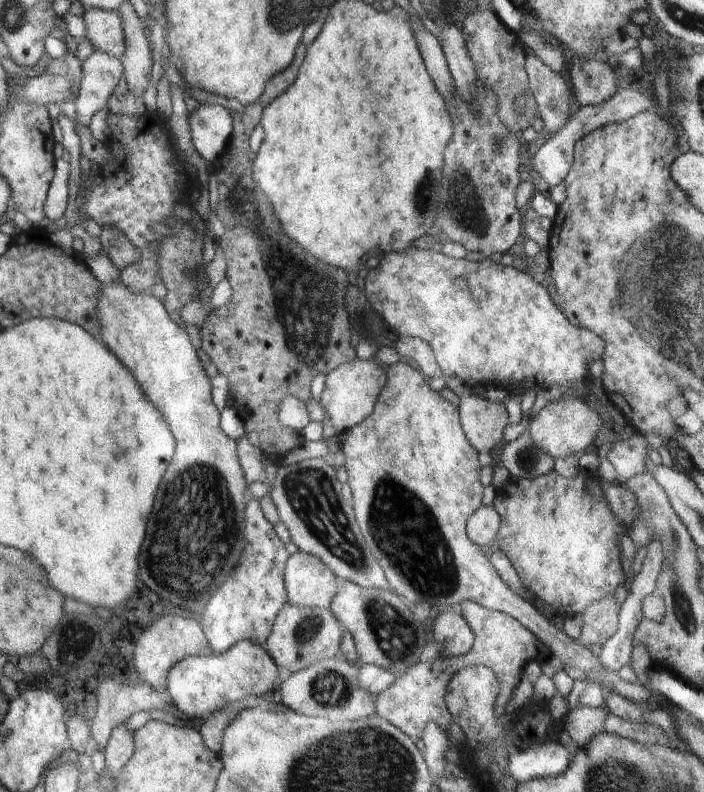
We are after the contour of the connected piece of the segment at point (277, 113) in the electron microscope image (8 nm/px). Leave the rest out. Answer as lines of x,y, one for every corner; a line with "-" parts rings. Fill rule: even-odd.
340,2
332,8
332,16
328,14
322,34
308,46
306,58
300,66
294,86
286,90
286,94
266,106
262,116
262,128
266,130
266,140
258,150
258,156
252,166
252,178
262,194
268,198
272,205
273,213
282,222
284,232
304,250
342,270
352,270
358,266
360,258
368,252
382,250
382,252
402,252
410,242
424,236
430,236
428,228
434,226
437,217
436,208
432,204
432,192
436,192
442,180
442,166
444,166
444,148
447,148
453,137
453,120
445,105
443,96
436,90
436,85
426,72
422,56
418,52
418,44
414,40
410,28
410,14
403,8
395,5
388,12
378,12
364,2

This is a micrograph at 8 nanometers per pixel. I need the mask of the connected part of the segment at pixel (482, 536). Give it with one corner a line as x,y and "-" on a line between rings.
492,505
480,508
467,520
466,532
468,538
476,546
486,548
495,546
496,535
501,525
500,515
494,510

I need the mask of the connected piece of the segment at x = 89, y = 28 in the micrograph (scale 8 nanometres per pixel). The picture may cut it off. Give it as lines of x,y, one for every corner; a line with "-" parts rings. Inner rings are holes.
88,9
82,12
85,37
94,50
120,58
127,52
123,18
117,10

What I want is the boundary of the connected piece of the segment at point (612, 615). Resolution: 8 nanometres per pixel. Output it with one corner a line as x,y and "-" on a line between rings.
614,597
590,605
581,613
584,623
578,642
595,651
602,648
618,630
619,608

